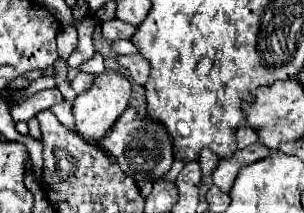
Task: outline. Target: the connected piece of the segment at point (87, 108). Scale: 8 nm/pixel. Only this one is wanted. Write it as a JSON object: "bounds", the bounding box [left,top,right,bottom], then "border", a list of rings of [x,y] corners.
{"bounds":[72,70,130,142],"border":[[[112,70],[98,74],[94,80],[94,86],[74,100],[72,114],[74,114],[76,132],[82,134],[84,138],[100,142],[100,138],[104,138],[104,134],[108,134],[108,130],[112,130],[112,126],[116,124],[116,118],[120,118],[120,114],[124,114],[128,104],[130,104],[130,82],[126,80],[126,76],[112,72]]]}

